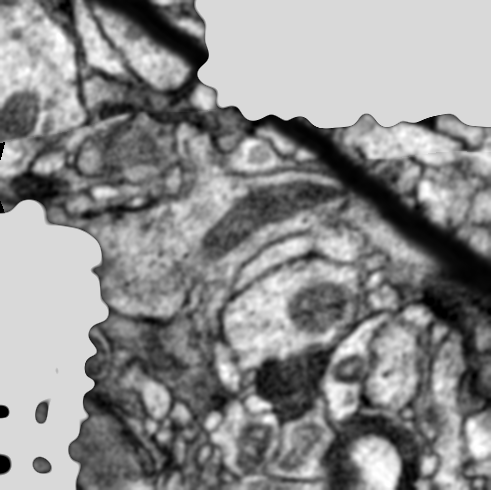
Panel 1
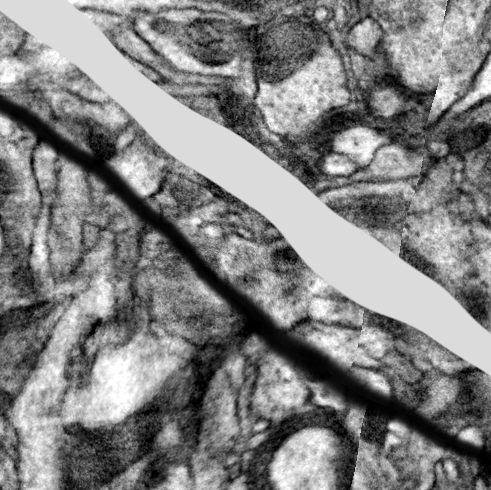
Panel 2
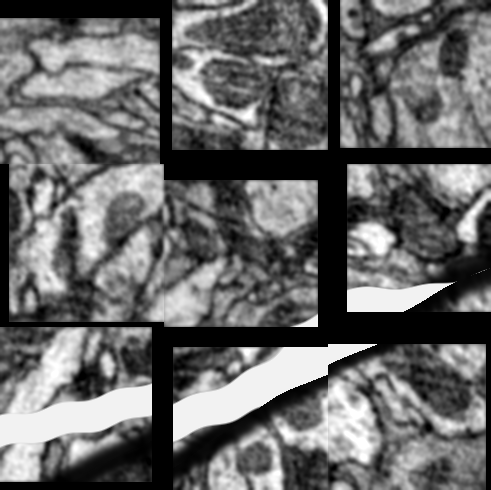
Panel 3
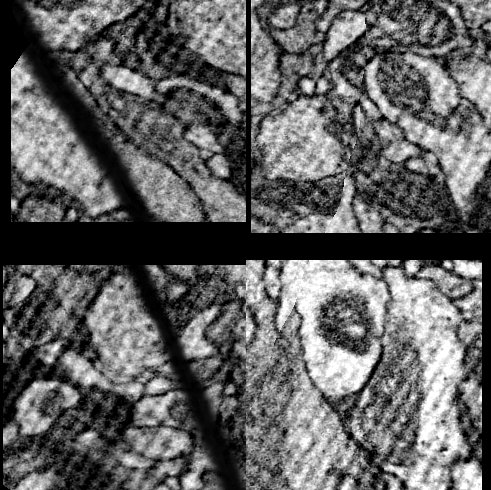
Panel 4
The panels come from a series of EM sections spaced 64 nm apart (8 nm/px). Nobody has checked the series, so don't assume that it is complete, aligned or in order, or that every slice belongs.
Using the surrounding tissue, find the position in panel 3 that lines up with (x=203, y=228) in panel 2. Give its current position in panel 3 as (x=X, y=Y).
(x=211, y=293)

